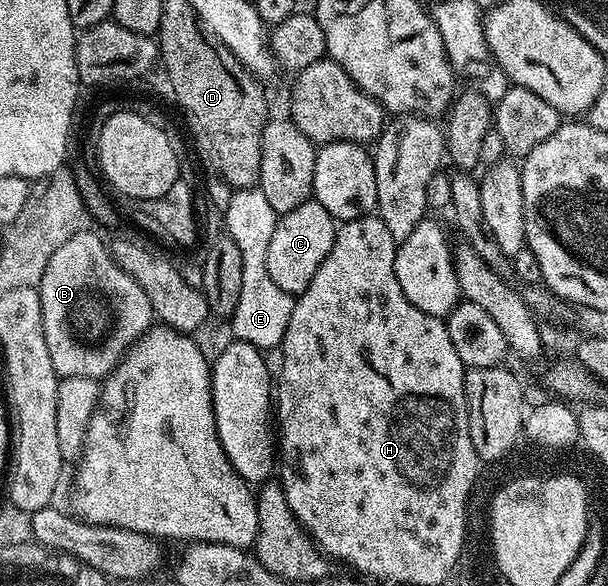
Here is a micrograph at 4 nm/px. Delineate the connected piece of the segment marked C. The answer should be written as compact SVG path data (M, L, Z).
M314 198L301 202L297 210L282 213L275 221L273 239L269 241L269 255L265 261L265 266L269 266L269 278L290 296L296 297L305 291L309 282L313 282L313 274L317 274L317 266L325 262L325 254L333 250L336 227L334 217Z

